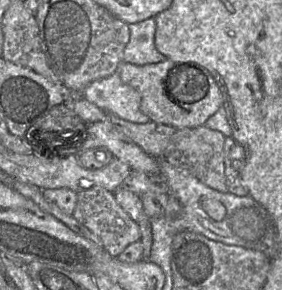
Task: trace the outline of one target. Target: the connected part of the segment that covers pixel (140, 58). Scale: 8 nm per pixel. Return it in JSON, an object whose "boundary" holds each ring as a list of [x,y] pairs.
{"boundary":[[[155,17],[128,24],[130,38],[123,51],[122,62],[138,66],[165,61],[167,58],[155,48]]]}

